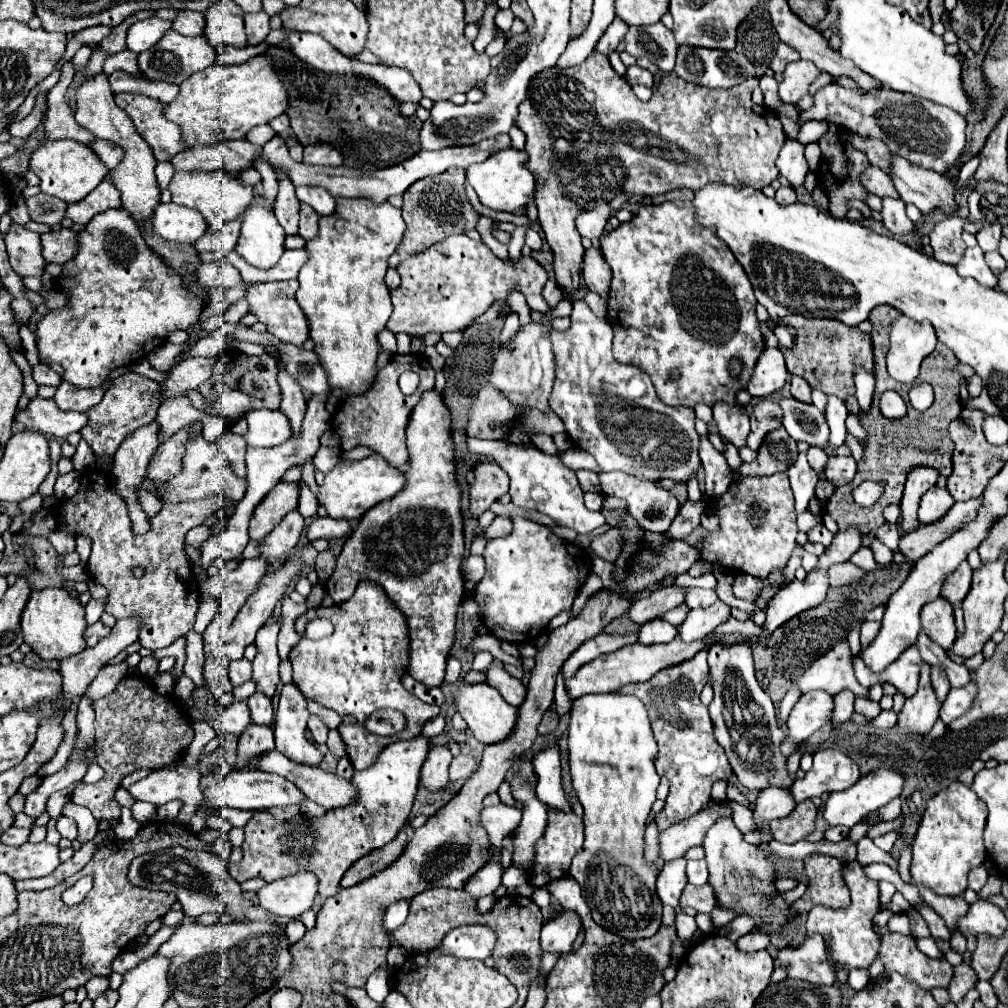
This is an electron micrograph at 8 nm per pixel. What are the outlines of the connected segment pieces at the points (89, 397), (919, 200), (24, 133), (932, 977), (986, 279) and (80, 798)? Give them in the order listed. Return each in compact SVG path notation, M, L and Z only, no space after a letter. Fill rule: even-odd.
M62 381L62 385L58 387L54 399L56 399L58 407L64 409L64 411L86 413L90 407L94 407L102 401L106 389L108 389L108 383L104 383L96 389L80 389L76 385L70 385L70 383Z
M892 157L892 181L900 199L916 205L924 215L934 213L936 209L940 209L940 213L956 211L954 193L958 177L920 169L902 157Z
M48 91L38 93L38 95L36 95L36 103L34 103L30 115L26 115L20 123L14 123L14 125L10 127L10 135L12 135L12 137L24 139L24 137L28 137L28 135L40 125L42 117L44 117L44 111L46 111L46 103L44 103L44 101L46 101L46 95L48 95Z
M890 933L882 937L880 959L888 971L896 971L910 981L916 981L922 989L946 987L952 979L950 963L946 959L930 959L916 949L914 937Z
M966 249L962 261L958 263L958 273L962 277L972 277L980 285L994 289L996 287L996 277L990 273L986 261L984 261L984 251L982 249Z
M128 673L116 691L94 701L96 709L96 761L106 769L106 775L94 783L80 783L74 789L74 803L80 803L92 811L96 819L120 819L120 805L114 799L114 791L120 787L120 781L136 769L160 769L174 763L192 743L194 731L184 719L182 711L176 707L176 701L168 695L156 693L152 683L136 679L142 675Z

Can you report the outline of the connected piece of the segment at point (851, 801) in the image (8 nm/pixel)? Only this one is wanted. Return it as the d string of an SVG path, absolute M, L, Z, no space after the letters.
M874 769L870 775L862 777L850 789L830 793L830 797L826 801L826 811L824 811L824 817L828 821L828 827L830 825L844 825L844 827L850 827L852 829L868 813L878 811L882 805L886 805L888 801L892 801L894 797L898 797L900 791L902 791L902 787L904 787L904 777L902 777L900 769Z

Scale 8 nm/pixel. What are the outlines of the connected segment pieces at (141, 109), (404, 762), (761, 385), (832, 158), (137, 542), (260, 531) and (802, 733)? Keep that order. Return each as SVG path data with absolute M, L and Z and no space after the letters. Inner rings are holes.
M118 93L114 95L114 103L130 115L136 131L152 147L158 161L170 161L186 149L180 127L164 117L164 103L140 93Z
M424 735L388 745L372 767L354 773L352 783L358 789L358 801L342 809L332 809L320 819L298 815L288 823L278 823L272 815L256 811L244 827L244 859L242 863L228 865L230 875L242 883L252 877L276 881L298 871L312 871L320 879L318 893L322 897L336 895L346 869L366 853L392 841L406 823L418 789L418 771L428 755L428 749L430 739Z
M766 347L760 355L752 381L748 385L750 395L754 397L766 397L776 391L780 391L788 381L788 371L784 365L784 357L778 347Z
M828 121L828 133L824 133L824 137L820 137L818 145L822 151L820 169L816 171L818 185L830 201L830 213L832 215L846 215L850 199L866 201L868 191L860 185L860 173L864 173L864 169L870 165L870 161L868 161L868 157L864 157L864 153L860 153L860 149L856 149L852 145L850 131L844 127L838 127L832 121Z
M86 473L82 477L82 485L80 491L62 503L60 509L60 529L68 531L70 535L90 535L92 537L92 555L88 559L88 573L108 589L108 605L106 611L110 615L114 615L116 619L124 619L124 617L132 617L132 615L140 615L144 619L144 627L140 631L140 643L142 647L148 647L152 651L168 647L170 643L174 643L178 637L184 637L196 619L196 609L198 609L198 587L194 585L192 579L192 571L188 565L188 557L184 553L184 537L186 533L196 527L202 525L204 519L208 515L212 515L214 511L222 509L228 503L228 499L224 497L212 497L212 499L200 499L200 501L184 501L178 505L162 505L162 511L150 519L152 527L148 533L144 535L134 535L132 531L132 521L128 517L128 507L122 501L122 497L118 497L114 493L114 489L110 487L108 479L102 473ZM132 567L144 567L146 573L142 577L134 577L132 575Z
M280 481L264 497L264 501L256 507L250 519L250 543L242 553L244 559L260 555L256 549L258 543L282 521L284 515L288 515L298 507L298 497L300 497L298 483L286 483L286 481Z
M812 691L802 695L790 711L788 717L790 735L782 743L782 753L788 757L792 749L800 745L800 741L808 739L814 731L822 729L828 723L832 709L834 709L834 697L830 693Z

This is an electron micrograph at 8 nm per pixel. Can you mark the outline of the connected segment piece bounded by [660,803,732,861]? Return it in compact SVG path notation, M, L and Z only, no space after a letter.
M720 803L720 809L702 809L700 813L688 817L688 821L668 827L660 835L660 857L664 861L672 861L682 857L688 849L702 845L704 833L716 823L716 817L732 817L730 805Z

